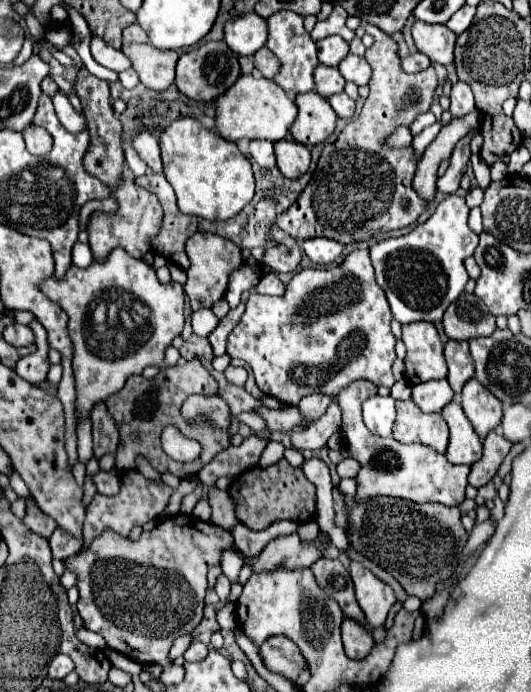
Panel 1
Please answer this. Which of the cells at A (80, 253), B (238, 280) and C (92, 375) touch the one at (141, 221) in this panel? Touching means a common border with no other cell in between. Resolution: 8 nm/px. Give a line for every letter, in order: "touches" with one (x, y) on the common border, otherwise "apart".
A: touches (91, 250)
B: apart
C: touches (123, 250)

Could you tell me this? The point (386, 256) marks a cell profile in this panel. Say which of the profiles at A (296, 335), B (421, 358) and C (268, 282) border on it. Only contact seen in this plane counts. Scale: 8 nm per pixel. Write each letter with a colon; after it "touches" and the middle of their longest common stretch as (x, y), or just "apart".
A: touches (379, 285)
B: touches (419, 321)
C: apart

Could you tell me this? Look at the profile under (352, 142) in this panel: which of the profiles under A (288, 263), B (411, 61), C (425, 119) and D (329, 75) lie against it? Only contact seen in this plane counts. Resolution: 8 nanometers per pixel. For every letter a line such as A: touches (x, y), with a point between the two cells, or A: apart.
A: touches (287, 233)
B: touches (411, 73)
C: touches (417, 115)
D: apart

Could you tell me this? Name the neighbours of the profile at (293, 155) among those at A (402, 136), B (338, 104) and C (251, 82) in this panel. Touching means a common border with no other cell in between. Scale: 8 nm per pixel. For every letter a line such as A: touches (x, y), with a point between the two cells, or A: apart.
A: apart
B: apart
C: touches (281, 139)

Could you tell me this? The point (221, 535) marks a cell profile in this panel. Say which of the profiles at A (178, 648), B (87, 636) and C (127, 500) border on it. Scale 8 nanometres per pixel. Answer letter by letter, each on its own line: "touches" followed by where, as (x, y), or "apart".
A: touches (174, 642)
B: touches (97, 633)
C: touches (100, 535)

